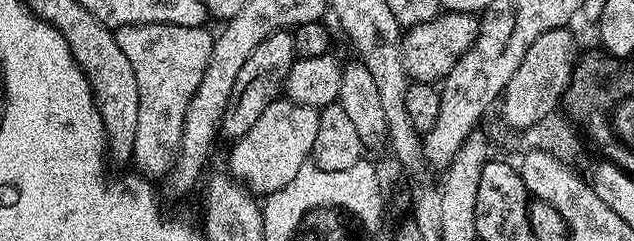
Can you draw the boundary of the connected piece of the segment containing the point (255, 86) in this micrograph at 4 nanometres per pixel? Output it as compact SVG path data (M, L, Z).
M290 30L268 34L268 38L264 38L264 42L256 46L256 50L252 50L252 54L244 61L244 66L240 66L240 74L236 74L228 106L222 115L222 136L224 134L229 138L237 138L248 134L248 130L256 126L260 114L264 114L270 103L283 95L288 72L292 70L295 59L294 34Z

